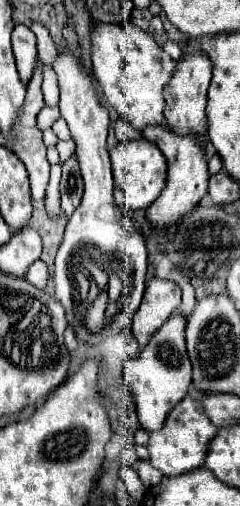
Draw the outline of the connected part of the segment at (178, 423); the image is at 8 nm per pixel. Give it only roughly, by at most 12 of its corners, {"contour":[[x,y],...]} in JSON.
{"contour":[[188,394],[150,434],[164,476],[204,466],[218,428]]}

